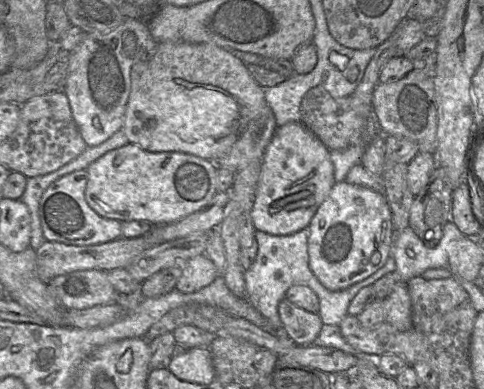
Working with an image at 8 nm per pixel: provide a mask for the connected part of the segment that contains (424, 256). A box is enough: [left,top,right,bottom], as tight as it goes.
[390,222,466,282]

